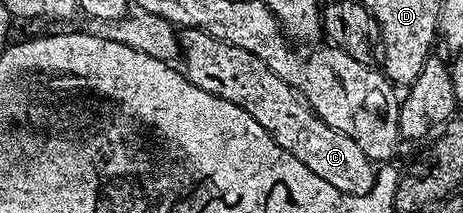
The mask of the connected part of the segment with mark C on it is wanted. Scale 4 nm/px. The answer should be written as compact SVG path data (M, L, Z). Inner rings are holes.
M181 29L179 40L181 57L183 62L185 61L183 72L186 79L195 87L243 107L247 115L251 115L251 119L255 119L255 123L259 123L259 127L263 127L263 131L267 131L267 135L271 135L271 139L275 139L275 143L283 147L283 151L295 155L295 159L299 159L299 163L303 163L307 171L315 171L319 179L331 183L331 187L335 187L340 193L363 195L371 191L377 178L377 169L374 162L370 161L367 155L363 155L359 143L355 143L355 139L348 135L343 135L343 131L327 127L327 123L323 123L323 119L319 119L310 109L305 98L287 83L283 83L283 79L279 79L279 75L275 75L275 71L271 71L271 67L267 67L263 59L255 59L251 51L243 51L243 47L235 47L223 39L215 39L215 35L207 35L198 29Z

